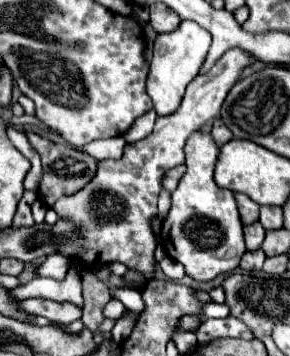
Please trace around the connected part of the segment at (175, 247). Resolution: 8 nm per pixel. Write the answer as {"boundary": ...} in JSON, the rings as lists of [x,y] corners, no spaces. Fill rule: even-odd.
{"boundary":[[[194,132],[186,142],[186,174],[182,176],[178,188],[172,192],[172,206],[166,216],[166,224],[162,224],[162,232],[160,232],[160,240],[168,256],[178,260],[186,268],[186,274],[198,282],[208,282],[220,274],[228,274],[236,270],[246,252],[244,236],[242,236],[242,220],[238,214],[234,194],[230,190],[220,188],[212,178],[216,158],[218,158],[218,146],[214,144],[212,136],[206,132]]]}

